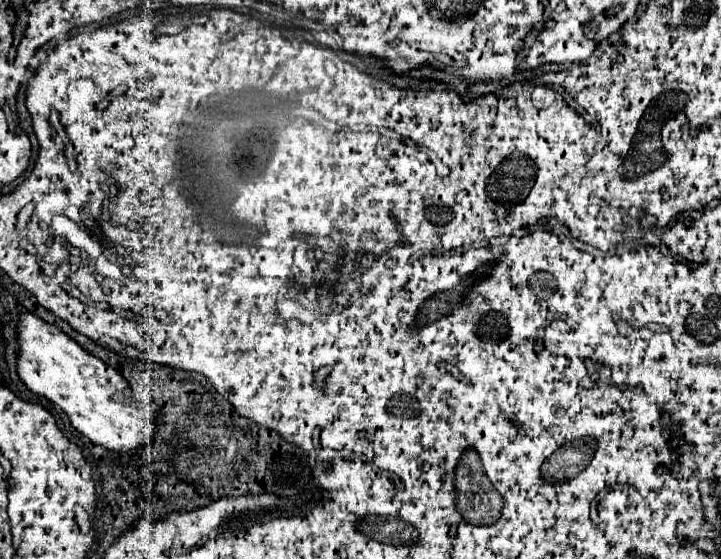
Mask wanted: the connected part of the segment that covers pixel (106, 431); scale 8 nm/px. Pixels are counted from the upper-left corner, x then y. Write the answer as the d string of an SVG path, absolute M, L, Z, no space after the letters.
M21 313L17 337L17 373L21 381L33 393L57 403L81 435L109 451L131 451L153 441L157 431L155 405L135 401L129 383L117 369L93 357L59 327L49 325L31 313Z

